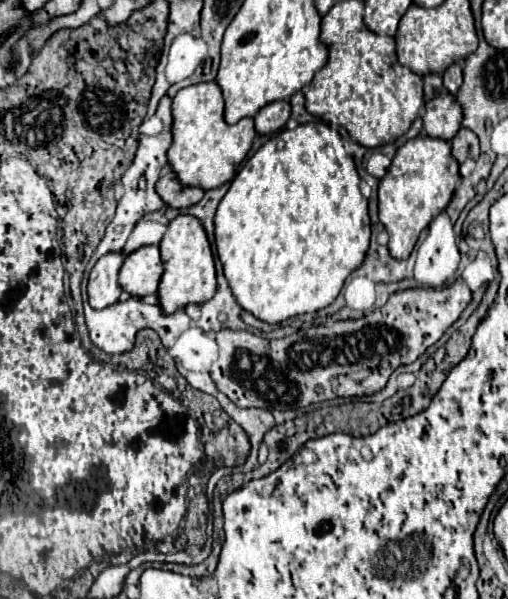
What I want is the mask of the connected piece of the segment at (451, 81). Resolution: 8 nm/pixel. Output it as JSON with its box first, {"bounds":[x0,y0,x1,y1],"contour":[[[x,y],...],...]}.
{"bounds":[442,64,462,94],"contour":[[[452,64],[444,74],[442,74],[442,84],[450,94],[456,94],[460,84],[462,84],[462,68],[458,64]]]}

